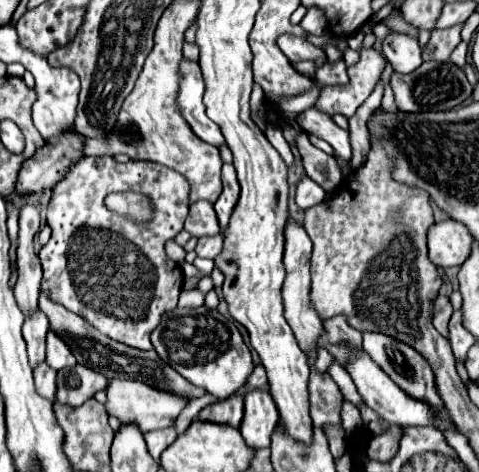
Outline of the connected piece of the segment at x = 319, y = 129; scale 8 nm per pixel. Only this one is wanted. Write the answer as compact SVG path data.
M307 109L297 117L297 123L303 131L309 131L315 137L325 139L327 143L331 143L331 147L335 147L335 157L339 167L343 169L343 175L347 175L349 167L345 167L345 159L351 157L351 141L349 141L349 131L339 129L333 119L329 119L329 115L319 113L317 109Z

